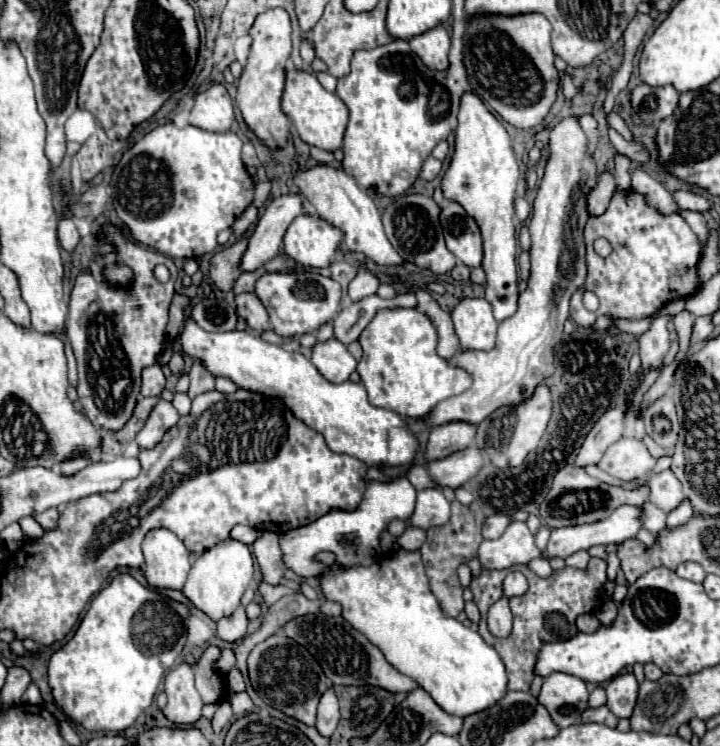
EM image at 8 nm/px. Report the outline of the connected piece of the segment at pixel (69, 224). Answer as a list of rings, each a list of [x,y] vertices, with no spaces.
[[[63,217],[63,219],[59,221],[59,245],[61,245],[65,251],[73,253],[75,247],[79,245],[79,241],[81,241],[81,235],[79,235],[73,219],[71,219],[71,217]]]

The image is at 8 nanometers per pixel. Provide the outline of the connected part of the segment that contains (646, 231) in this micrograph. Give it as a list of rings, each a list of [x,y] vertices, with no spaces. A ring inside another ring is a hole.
[[[615,189],[607,211],[603,215],[589,215],[583,235],[587,247],[587,279],[585,287],[573,293],[569,307],[571,319],[581,327],[591,327],[601,315],[609,315],[613,319],[643,319],[675,299],[695,295],[701,287],[697,265],[703,245],[699,237],[679,213],[659,213],[649,207],[647,199],[637,191],[625,193]],[[597,237],[605,237],[613,247],[613,253],[605,259],[593,251],[593,241]],[[585,291],[593,291],[599,297],[601,305],[597,311],[585,309]]]

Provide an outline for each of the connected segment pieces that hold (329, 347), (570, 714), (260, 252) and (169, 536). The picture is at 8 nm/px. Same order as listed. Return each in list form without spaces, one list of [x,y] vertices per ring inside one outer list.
[[[331,337],[327,341],[317,341],[313,345],[311,361],[317,367],[317,371],[331,383],[347,381],[349,375],[357,367],[357,361],[353,359],[353,355],[335,337]]]
[[[551,673],[545,677],[539,703],[545,705],[559,729],[581,723],[581,715],[587,709],[587,685],[583,679],[567,673]]]
[[[285,193],[267,205],[241,259],[243,271],[253,271],[279,253],[287,227],[297,215],[303,215],[303,203],[299,193]]]
[[[153,529],[143,541],[145,577],[153,587],[183,589],[191,569],[191,557],[181,539],[169,529]]]

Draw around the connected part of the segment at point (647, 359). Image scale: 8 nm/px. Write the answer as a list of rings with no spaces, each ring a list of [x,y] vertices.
[[[659,317],[651,323],[651,327],[639,337],[639,357],[641,369],[661,367],[665,353],[669,351],[669,331],[667,321],[671,317]]]

